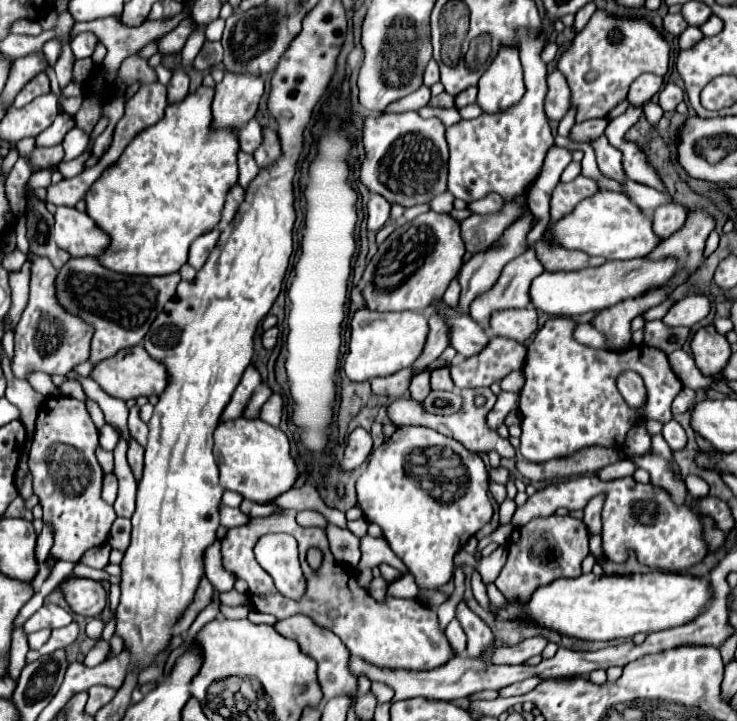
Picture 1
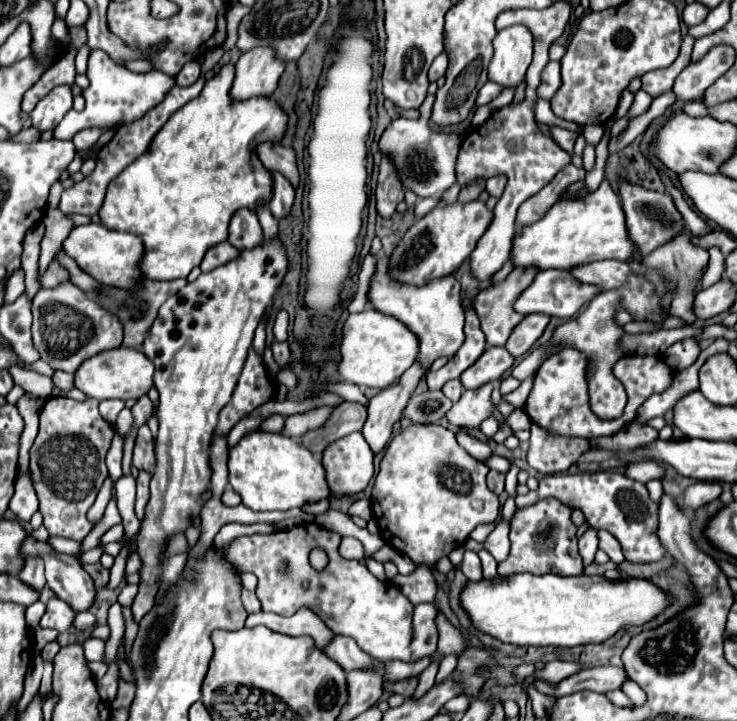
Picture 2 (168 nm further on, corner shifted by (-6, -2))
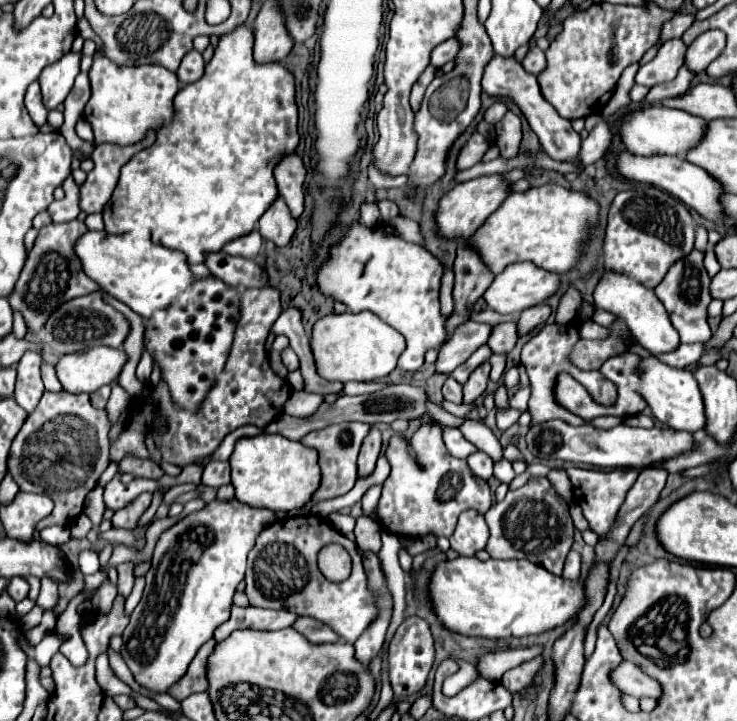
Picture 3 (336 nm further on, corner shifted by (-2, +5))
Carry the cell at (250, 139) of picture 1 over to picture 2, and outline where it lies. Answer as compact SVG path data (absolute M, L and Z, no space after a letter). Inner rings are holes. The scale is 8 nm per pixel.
M265 142L265 144L257 146L257 154L269 170L287 176L287 180L293 184L293 188L299 186L299 170L297 170L297 160L295 160L295 150L285 148L281 144Z

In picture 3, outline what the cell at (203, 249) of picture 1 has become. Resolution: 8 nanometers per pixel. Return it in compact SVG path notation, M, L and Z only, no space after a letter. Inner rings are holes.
M211 251L205 257L205 265L215 277L223 277L227 285L245 285L245 287L265 287L267 275L257 267L253 259L233 257L225 251Z

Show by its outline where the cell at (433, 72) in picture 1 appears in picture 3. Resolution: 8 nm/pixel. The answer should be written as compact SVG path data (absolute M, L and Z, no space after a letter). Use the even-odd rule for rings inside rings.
M447 39L447 41L439 43L439 45L431 51L431 65L437 67L437 69L443 67L445 63L449 63L449 61L455 59L457 51L459 51L459 43L457 43L457 39Z

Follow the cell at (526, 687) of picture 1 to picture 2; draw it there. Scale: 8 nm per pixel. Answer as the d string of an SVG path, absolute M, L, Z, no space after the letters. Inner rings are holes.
M599 666L599 668L589 668L581 670L565 680L561 680L557 686L549 686L547 682L535 682L539 692L551 694L551 696L567 696L579 690L593 690L593 692L611 692L611 690L621 690L621 686L629 680L627 672L623 668L615 666Z

